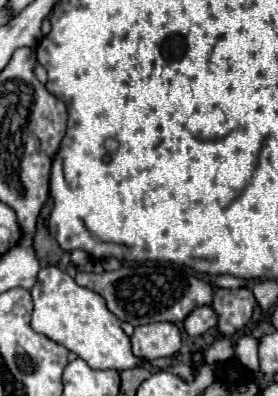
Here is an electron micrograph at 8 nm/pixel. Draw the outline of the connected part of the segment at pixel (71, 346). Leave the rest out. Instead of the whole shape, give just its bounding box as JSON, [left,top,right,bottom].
[32,266,142,370]

